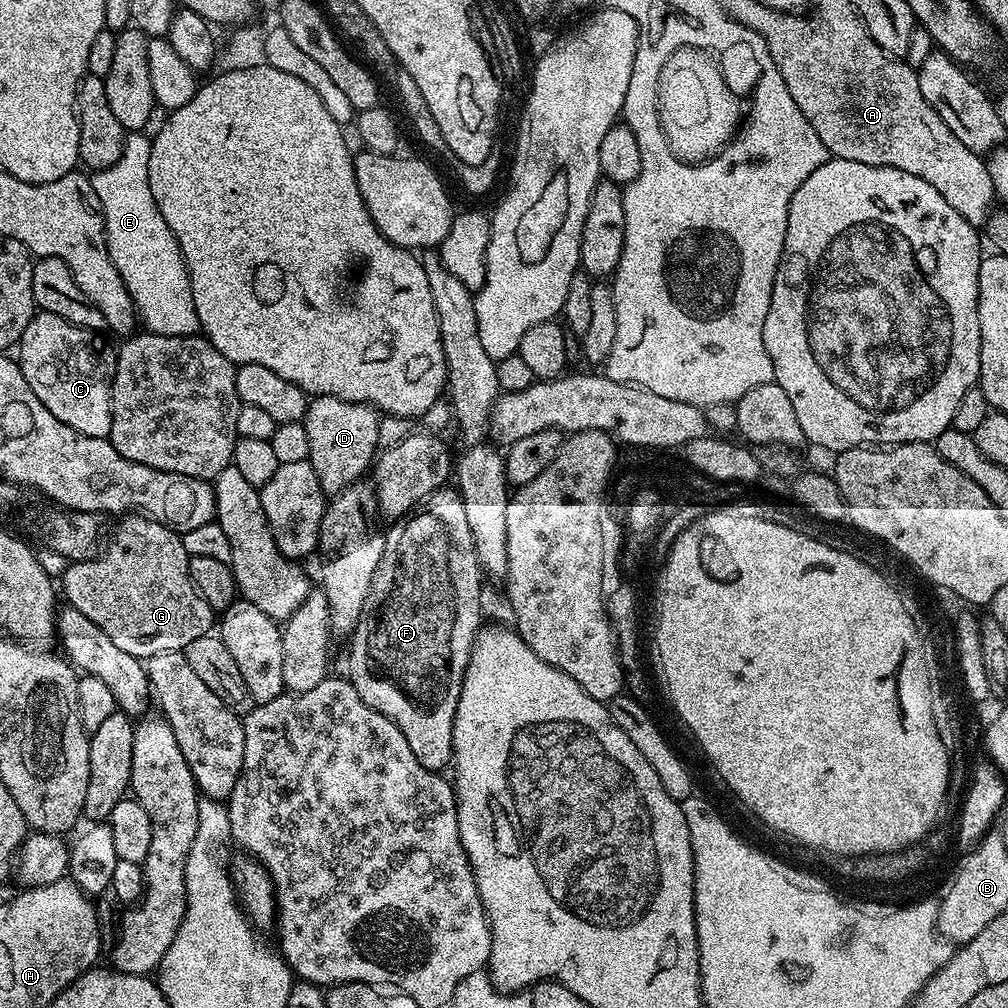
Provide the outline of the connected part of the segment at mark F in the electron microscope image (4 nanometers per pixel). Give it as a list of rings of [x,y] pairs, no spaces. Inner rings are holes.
[[[445,486],[439,488],[437,492],[432,492],[407,516],[395,521],[391,527],[392,529],[387,529],[384,538],[384,553],[378,562],[378,570],[374,570],[374,578],[370,582],[370,594],[366,594],[366,602],[362,606],[360,620],[350,637],[352,649],[348,652],[346,676],[352,681],[354,690],[358,690],[358,698],[362,698],[362,702],[366,702],[366,706],[378,710],[383,716],[390,718],[390,722],[394,722],[394,726],[398,726],[398,730],[402,730],[407,744],[410,745],[410,750],[414,750],[414,758],[418,758],[418,762],[422,762],[422,766],[426,766],[426,770],[440,774],[445,771],[444,767],[449,767],[452,764],[454,714],[458,710],[458,698],[462,694],[462,682],[472,657],[472,647],[476,645],[476,634],[482,627],[482,615],[479,608],[482,569],[474,546],[474,538],[470,534],[470,522],[466,522],[466,506],[455,487]]]

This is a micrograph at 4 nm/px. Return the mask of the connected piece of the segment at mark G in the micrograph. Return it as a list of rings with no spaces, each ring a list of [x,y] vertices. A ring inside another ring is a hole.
[[[128,514],[123,517],[124,520],[116,528],[116,533],[111,533],[110,539],[107,541],[106,547],[101,551],[99,556],[95,556],[93,560],[77,560],[69,563],[62,573],[64,579],[64,588],[62,584],[62,596],[67,603],[75,610],[81,611],[95,626],[100,627],[106,632],[107,637],[121,650],[132,654],[139,658],[147,658],[154,654],[166,654],[166,650],[174,650],[175,652],[183,652],[185,648],[190,646],[190,642],[194,642],[194,638],[202,638],[209,635],[214,628],[214,613],[210,605],[205,602],[198,594],[198,590],[192,585],[192,579],[188,573],[188,551],[184,545],[181,533],[174,532],[172,529],[160,524],[157,520],[152,520],[149,516],[143,514]]]

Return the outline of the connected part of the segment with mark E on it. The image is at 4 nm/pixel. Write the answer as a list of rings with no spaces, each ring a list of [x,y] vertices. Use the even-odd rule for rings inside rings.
[[[129,131],[124,138],[122,158],[118,158],[114,166],[93,171],[90,179],[94,186],[94,194],[98,194],[98,202],[104,211],[108,253],[114,266],[118,266],[118,274],[122,274],[122,282],[126,282],[130,298],[136,303],[139,323],[147,331],[159,336],[194,336],[200,332],[200,323],[198,310],[194,310],[194,294],[190,290],[188,267],[170,226],[166,226],[166,218],[162,218],[162,210],[158,210],[158,202],[154,202],[154,194],[150,194],[148,171],[151,145],[147,131]]]

